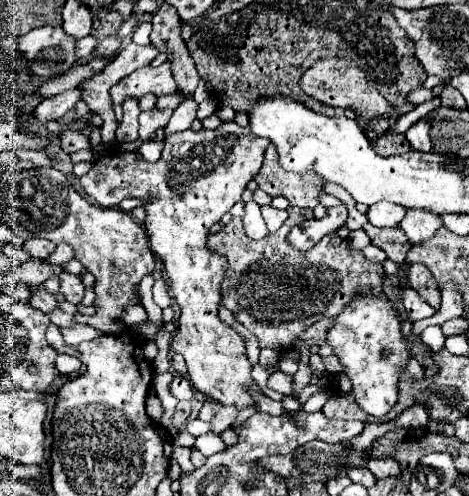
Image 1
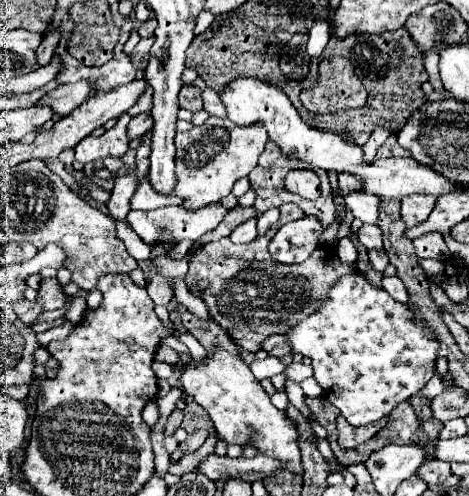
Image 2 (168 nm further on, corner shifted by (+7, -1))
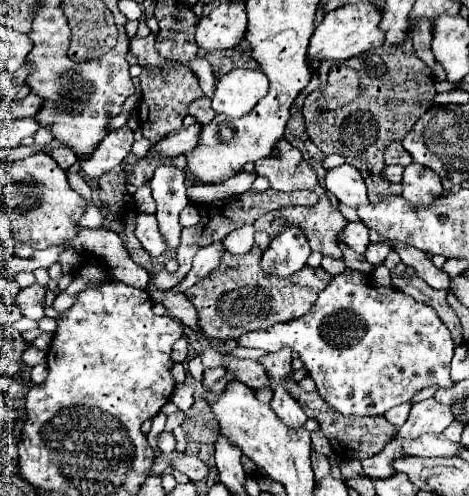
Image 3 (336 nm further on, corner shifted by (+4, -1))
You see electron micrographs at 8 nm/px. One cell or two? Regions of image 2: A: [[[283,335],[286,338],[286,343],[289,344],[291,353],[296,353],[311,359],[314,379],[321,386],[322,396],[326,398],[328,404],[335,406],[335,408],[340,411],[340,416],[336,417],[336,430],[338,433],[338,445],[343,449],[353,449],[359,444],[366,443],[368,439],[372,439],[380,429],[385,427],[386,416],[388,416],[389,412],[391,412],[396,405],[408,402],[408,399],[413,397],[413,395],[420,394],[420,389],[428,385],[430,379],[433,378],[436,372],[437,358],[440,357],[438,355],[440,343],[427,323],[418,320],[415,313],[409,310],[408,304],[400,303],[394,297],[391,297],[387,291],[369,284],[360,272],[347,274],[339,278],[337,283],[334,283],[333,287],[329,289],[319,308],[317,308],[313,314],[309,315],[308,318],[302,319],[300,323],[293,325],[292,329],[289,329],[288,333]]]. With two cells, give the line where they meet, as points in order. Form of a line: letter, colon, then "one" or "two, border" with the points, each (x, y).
A: two, border (340, 416), (354, 425), (363, 425), (382, 417), (385, 418)

